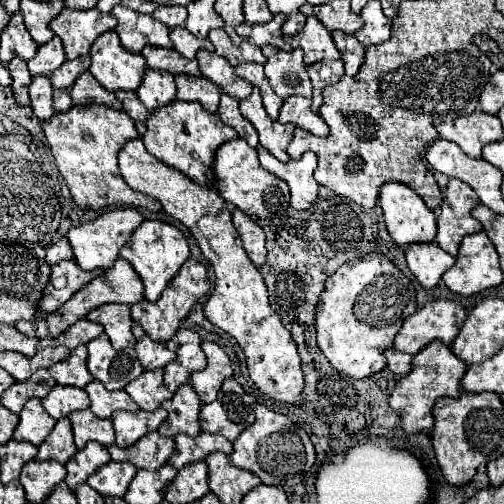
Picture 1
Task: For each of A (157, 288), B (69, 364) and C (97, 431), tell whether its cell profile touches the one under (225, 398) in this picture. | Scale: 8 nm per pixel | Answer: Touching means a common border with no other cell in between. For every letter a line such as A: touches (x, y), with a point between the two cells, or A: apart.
A: apart
B: apart
C: apart

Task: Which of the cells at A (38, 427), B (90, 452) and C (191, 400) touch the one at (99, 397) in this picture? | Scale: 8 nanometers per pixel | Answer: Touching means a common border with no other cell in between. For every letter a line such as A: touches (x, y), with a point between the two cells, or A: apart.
A: apart
B: apart
C: apart

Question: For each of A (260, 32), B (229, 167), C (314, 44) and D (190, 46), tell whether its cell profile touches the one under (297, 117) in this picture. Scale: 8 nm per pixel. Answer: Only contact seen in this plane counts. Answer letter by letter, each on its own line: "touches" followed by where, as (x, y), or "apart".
A: apart
B: apart
C: apart
D: apart

